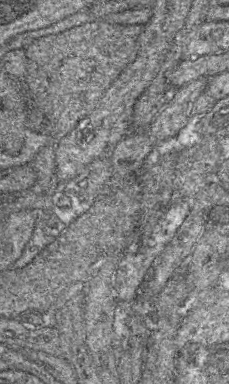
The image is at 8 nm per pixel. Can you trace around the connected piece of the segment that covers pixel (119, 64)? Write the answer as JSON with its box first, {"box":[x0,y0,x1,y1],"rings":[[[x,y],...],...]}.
{"box":[22,20,142,141],"rings":[[[94,20],[58,34],[36,39],[25,48],[27,71],[22,81],[49,123],[49,134],[58,141],[98,105],[106,91],[138,53],[142,25],[121,25]]]}

